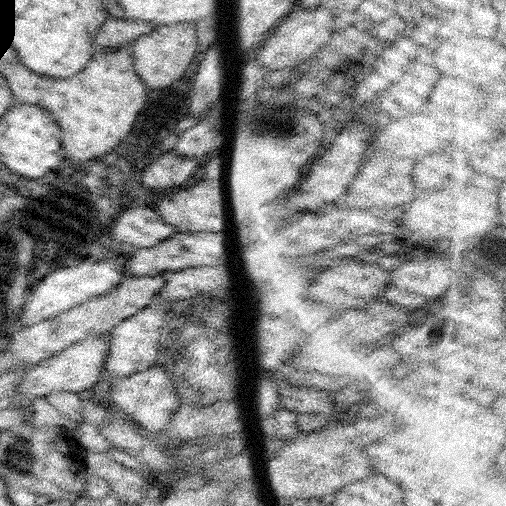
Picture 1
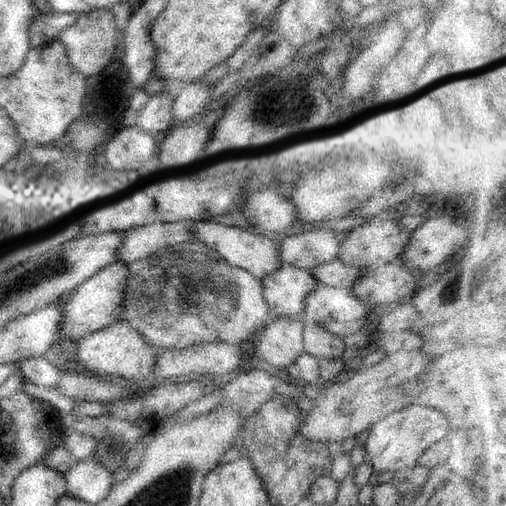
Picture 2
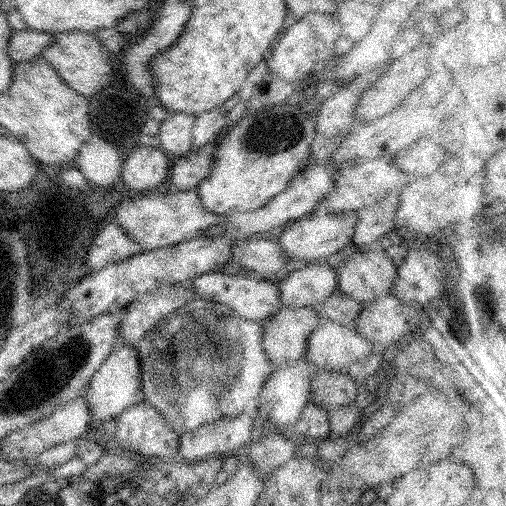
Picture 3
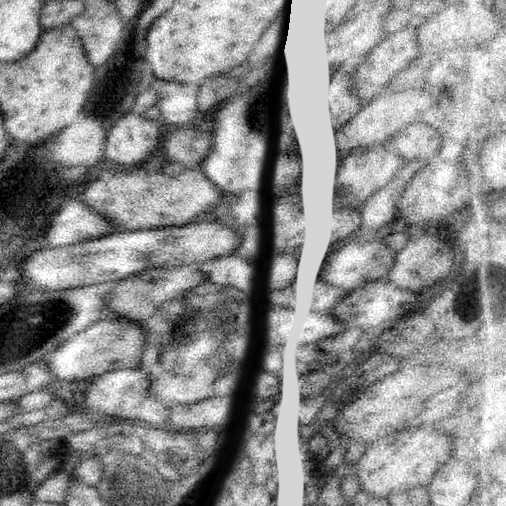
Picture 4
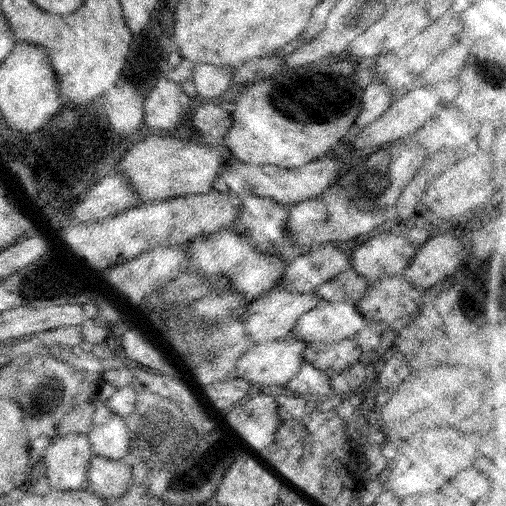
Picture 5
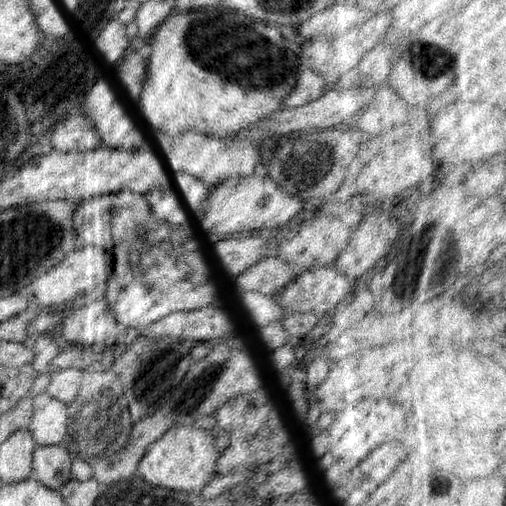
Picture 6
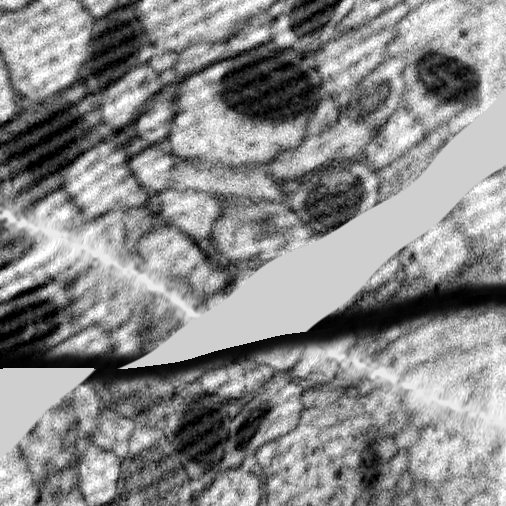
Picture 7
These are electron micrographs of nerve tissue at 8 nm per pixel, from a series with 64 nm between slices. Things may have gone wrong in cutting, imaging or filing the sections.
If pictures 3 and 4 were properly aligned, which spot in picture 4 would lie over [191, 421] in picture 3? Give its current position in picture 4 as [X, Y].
[197, 391]

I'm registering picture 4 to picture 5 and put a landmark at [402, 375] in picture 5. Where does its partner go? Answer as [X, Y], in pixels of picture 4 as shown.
[378, 374]

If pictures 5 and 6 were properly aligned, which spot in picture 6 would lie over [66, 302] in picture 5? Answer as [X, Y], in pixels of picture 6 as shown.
[3, 294]

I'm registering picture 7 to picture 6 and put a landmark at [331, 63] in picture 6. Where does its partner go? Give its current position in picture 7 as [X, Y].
[352, 75]

